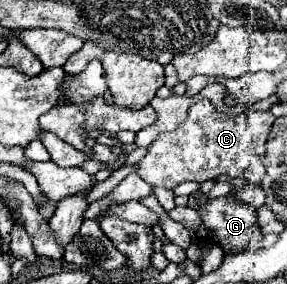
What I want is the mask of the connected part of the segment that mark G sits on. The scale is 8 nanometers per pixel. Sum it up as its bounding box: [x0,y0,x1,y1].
[198,196,262,252]

